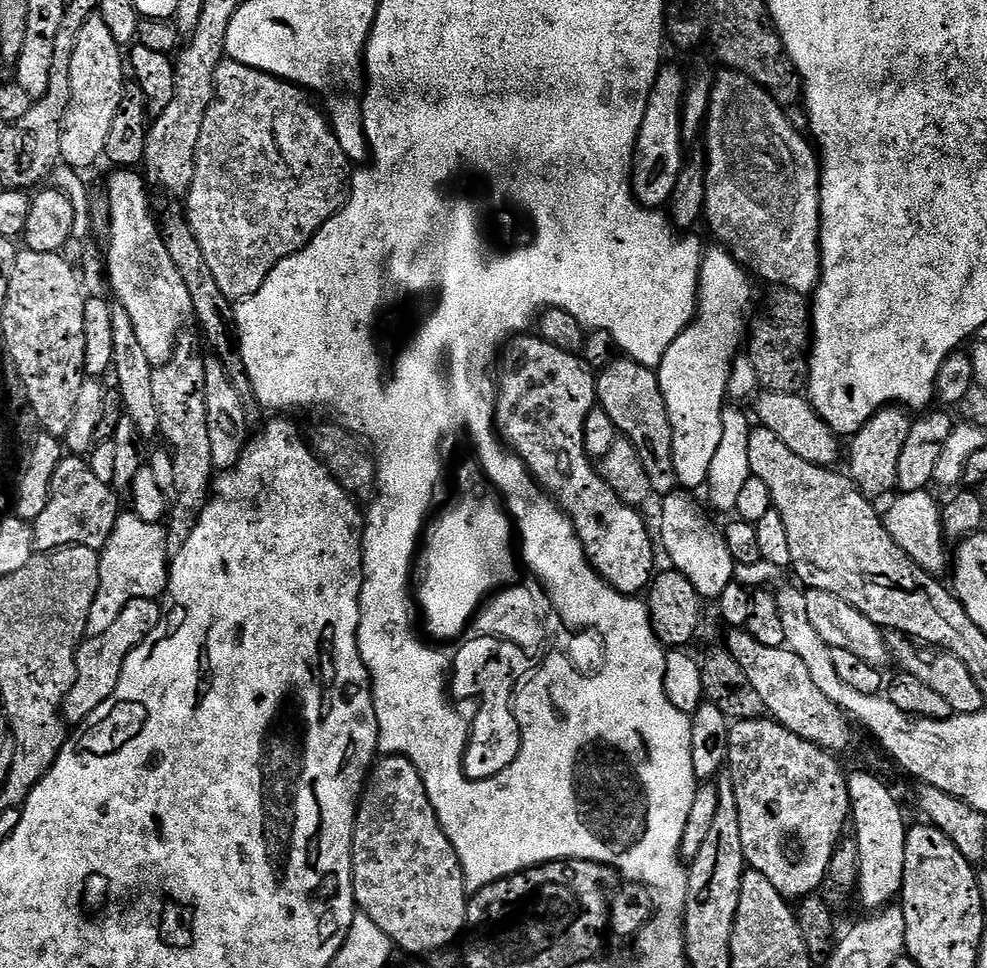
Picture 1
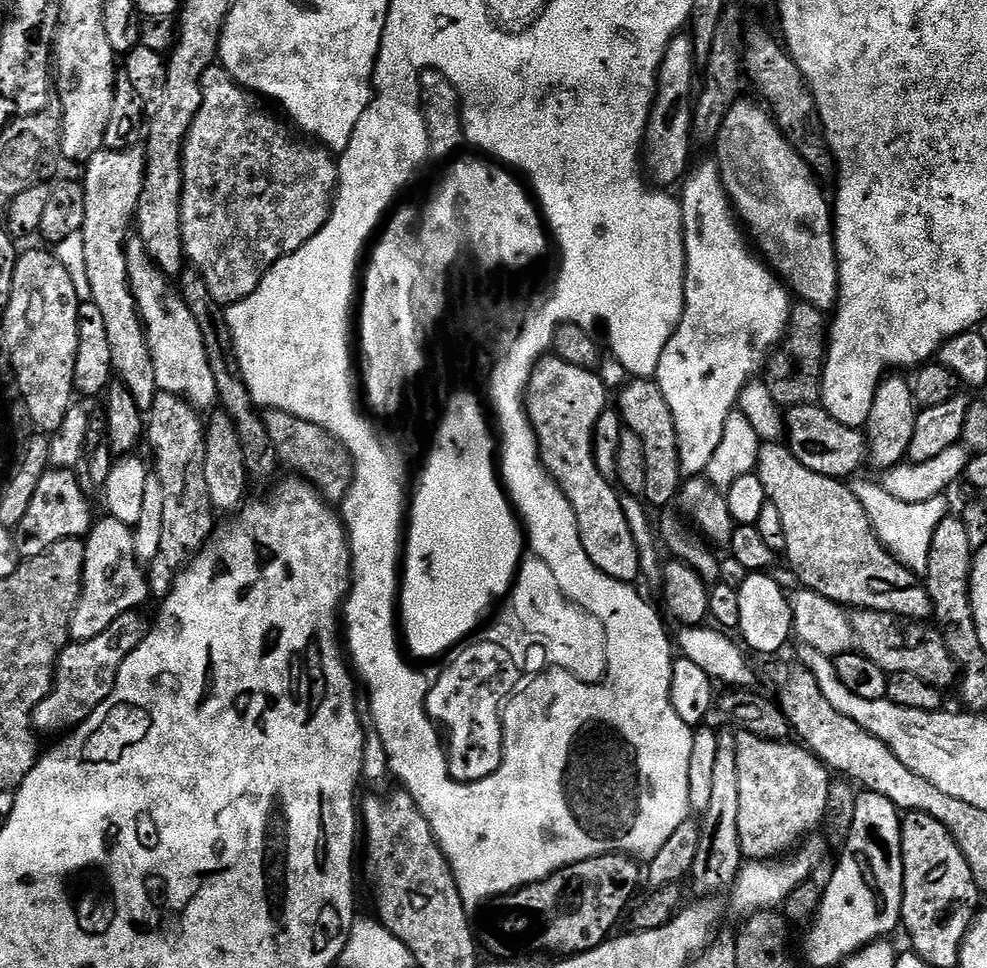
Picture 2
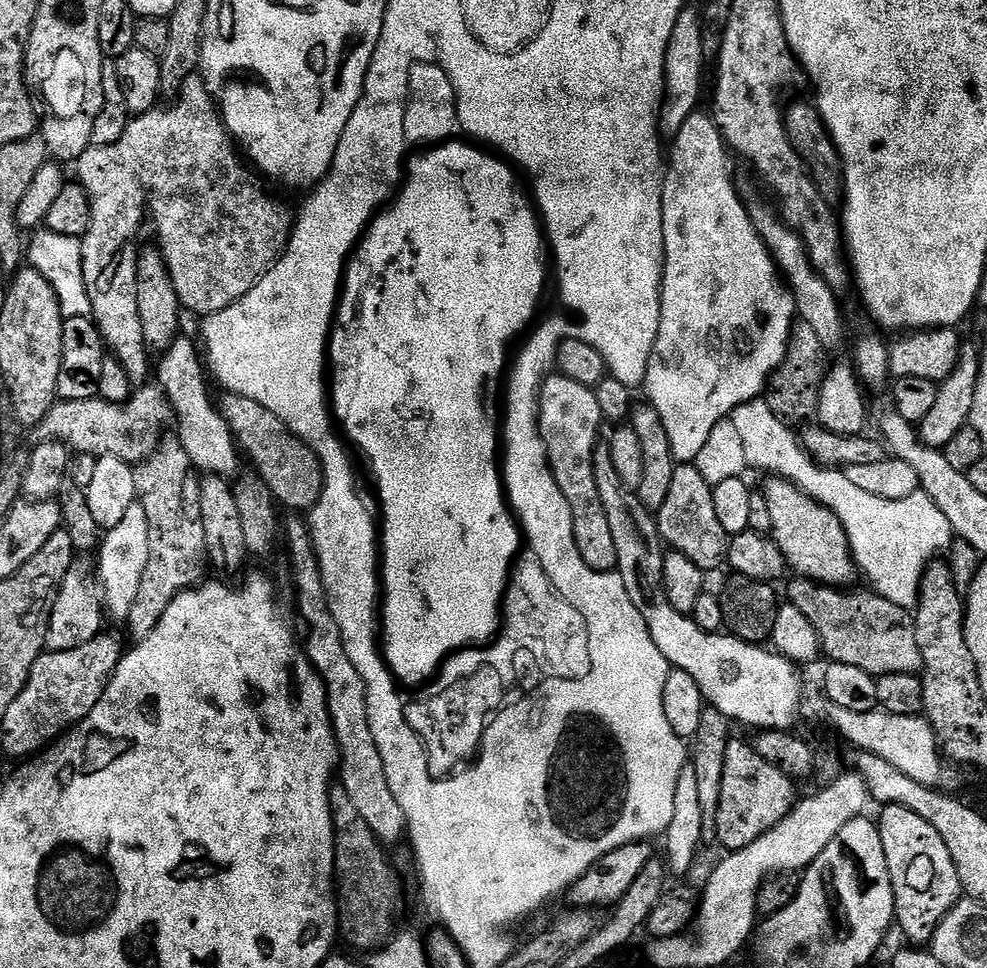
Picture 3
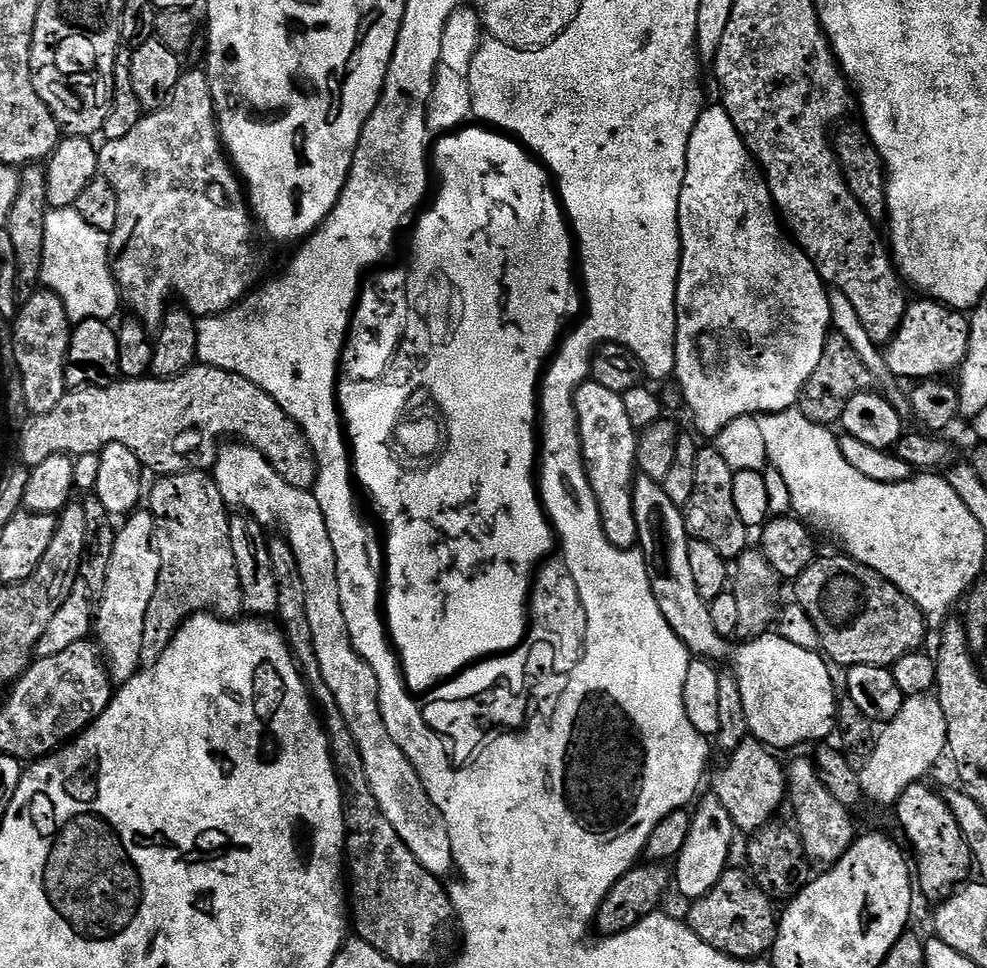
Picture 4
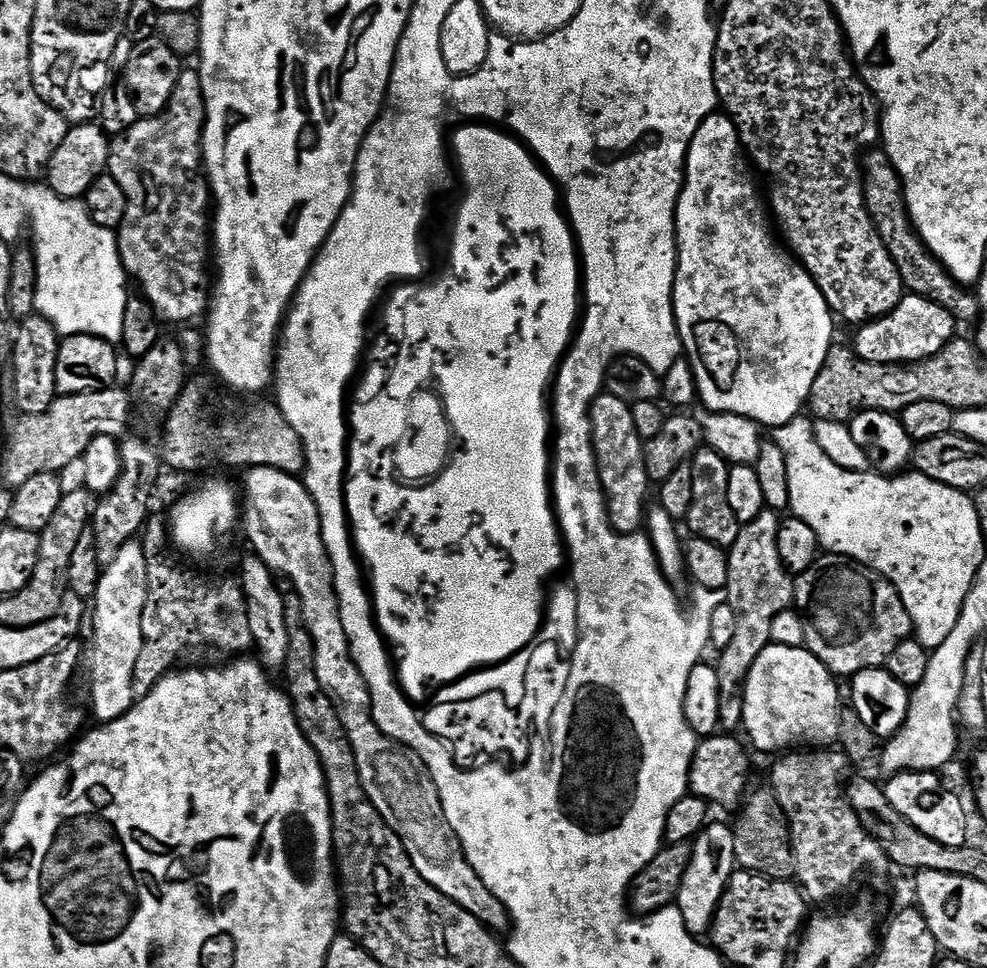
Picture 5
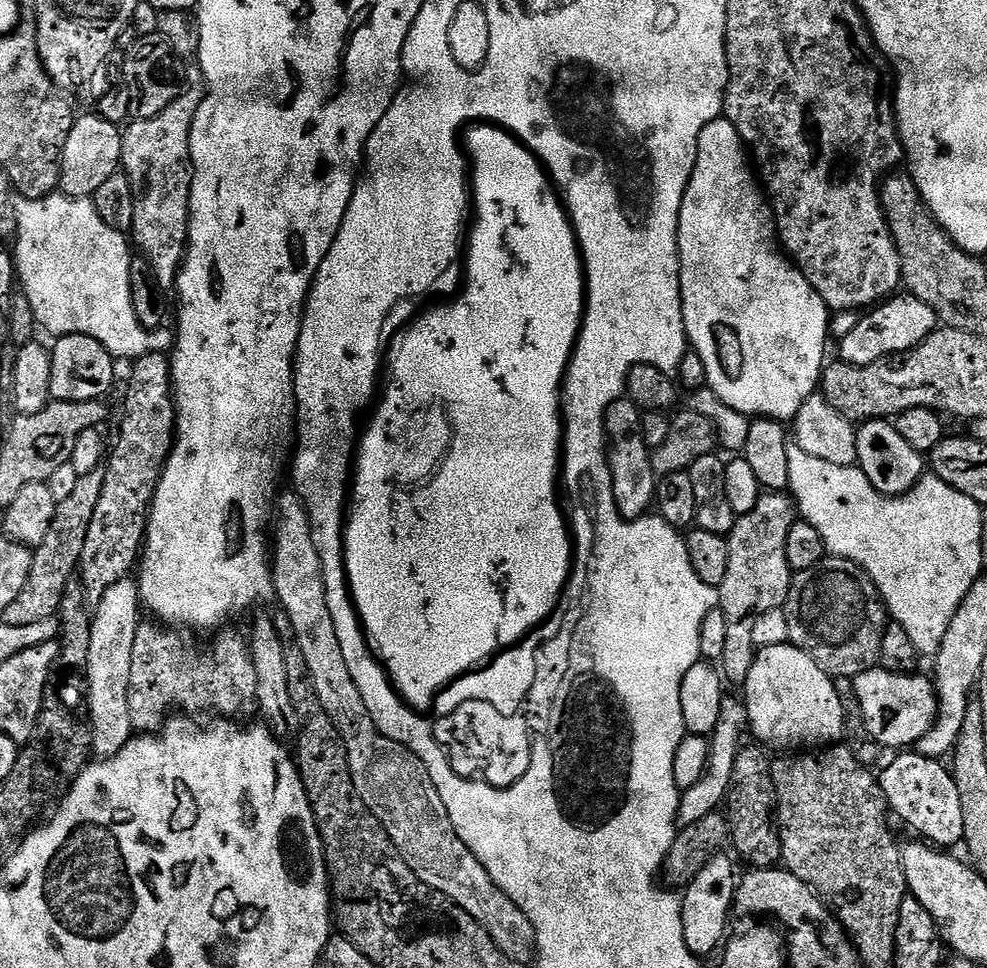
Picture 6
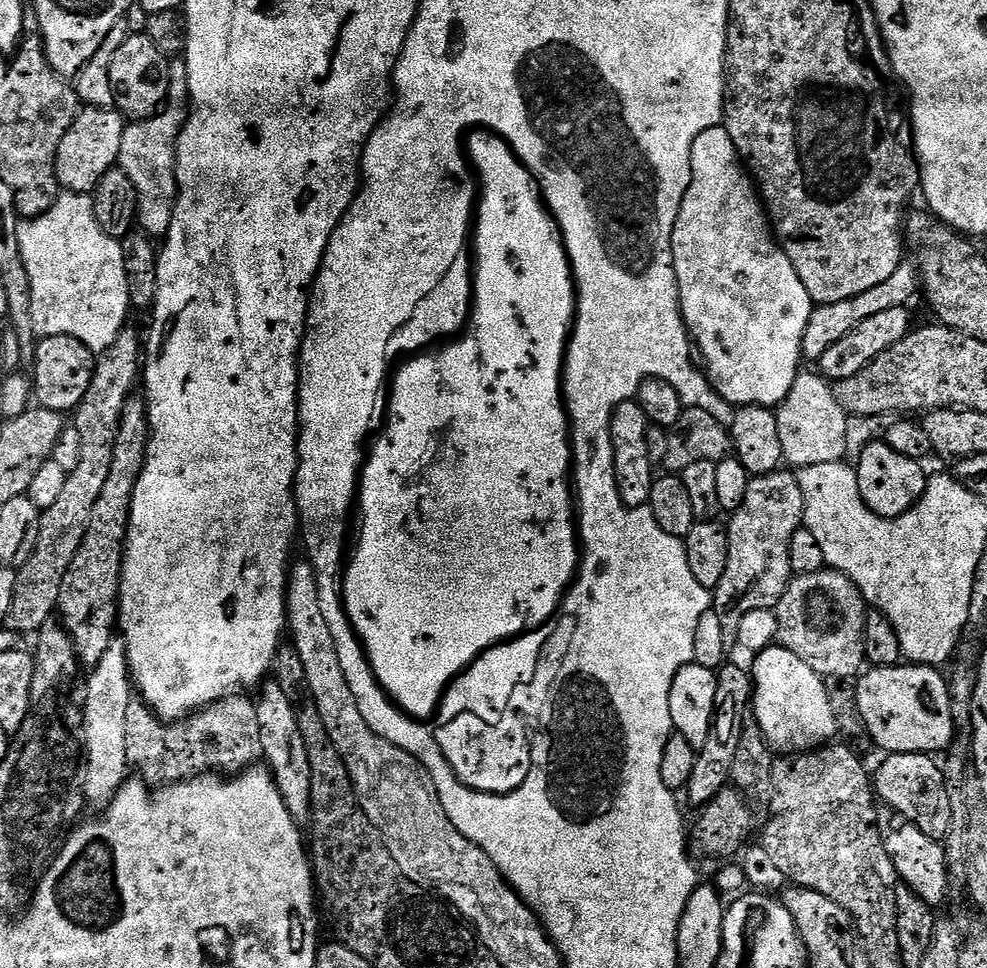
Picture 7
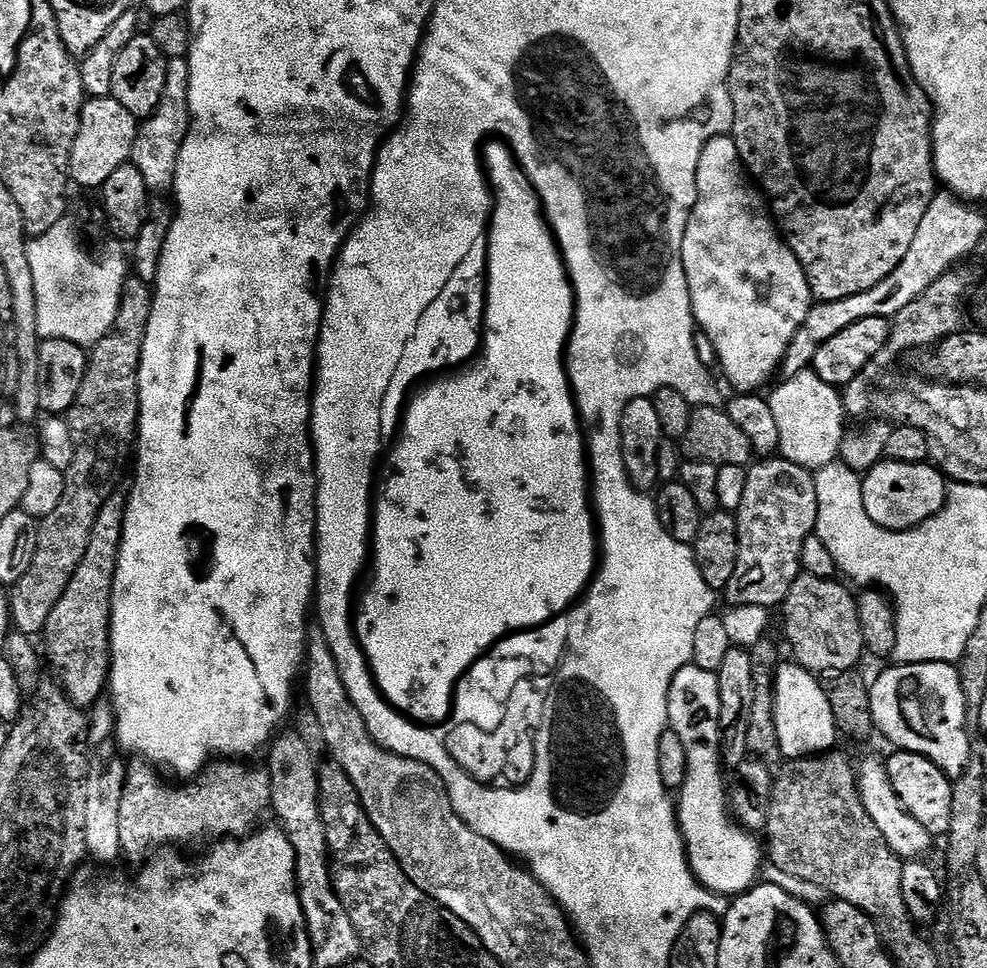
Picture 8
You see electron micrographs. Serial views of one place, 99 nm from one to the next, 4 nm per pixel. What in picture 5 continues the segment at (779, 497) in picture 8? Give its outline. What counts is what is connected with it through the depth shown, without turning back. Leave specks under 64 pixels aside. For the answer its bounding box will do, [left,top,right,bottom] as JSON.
[714,510,793,734]

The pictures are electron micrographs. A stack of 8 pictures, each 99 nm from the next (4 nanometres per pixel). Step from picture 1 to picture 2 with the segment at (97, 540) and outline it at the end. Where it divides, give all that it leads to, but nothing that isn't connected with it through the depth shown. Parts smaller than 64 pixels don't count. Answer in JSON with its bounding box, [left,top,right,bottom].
[14,467,94,557]

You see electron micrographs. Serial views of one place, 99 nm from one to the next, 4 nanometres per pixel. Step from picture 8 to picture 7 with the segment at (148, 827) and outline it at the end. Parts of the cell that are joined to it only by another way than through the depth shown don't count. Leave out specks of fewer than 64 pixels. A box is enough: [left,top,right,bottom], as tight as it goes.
[126,694,264,786]

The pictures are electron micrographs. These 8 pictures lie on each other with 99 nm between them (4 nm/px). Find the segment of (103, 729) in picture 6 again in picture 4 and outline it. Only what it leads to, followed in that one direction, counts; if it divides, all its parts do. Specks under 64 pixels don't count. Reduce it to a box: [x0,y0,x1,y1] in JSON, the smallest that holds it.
[94,510,160,682]

